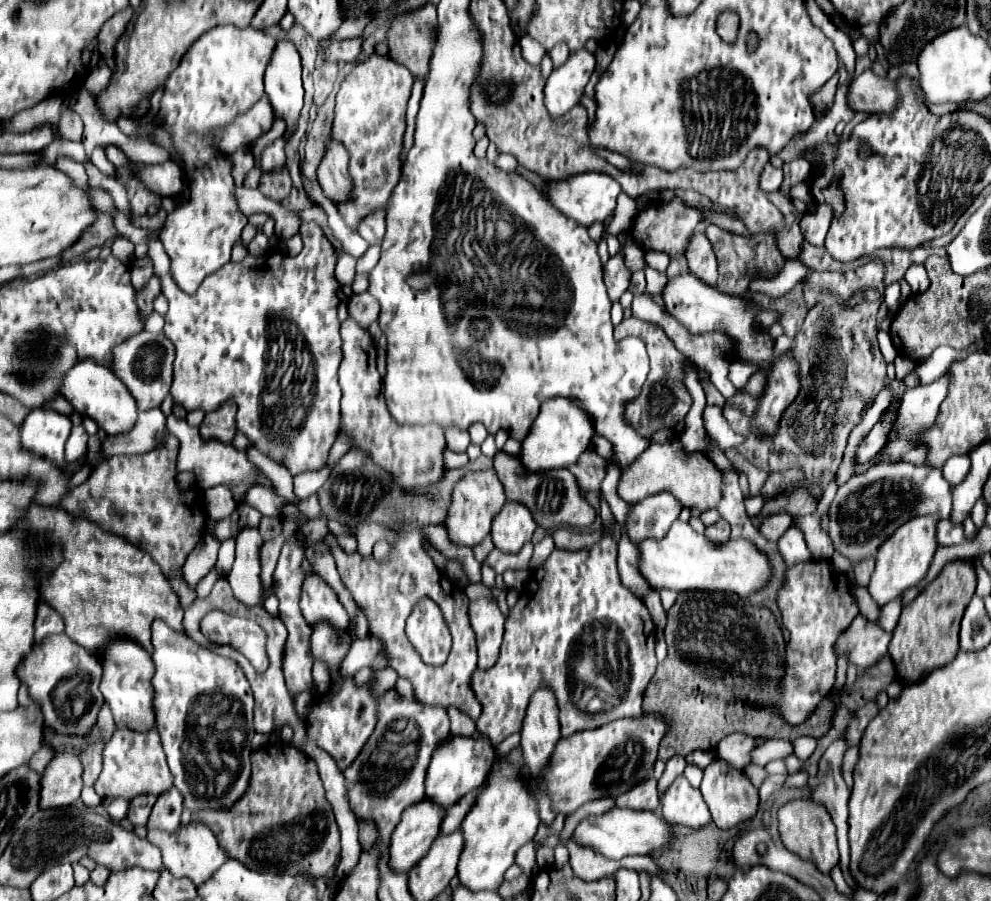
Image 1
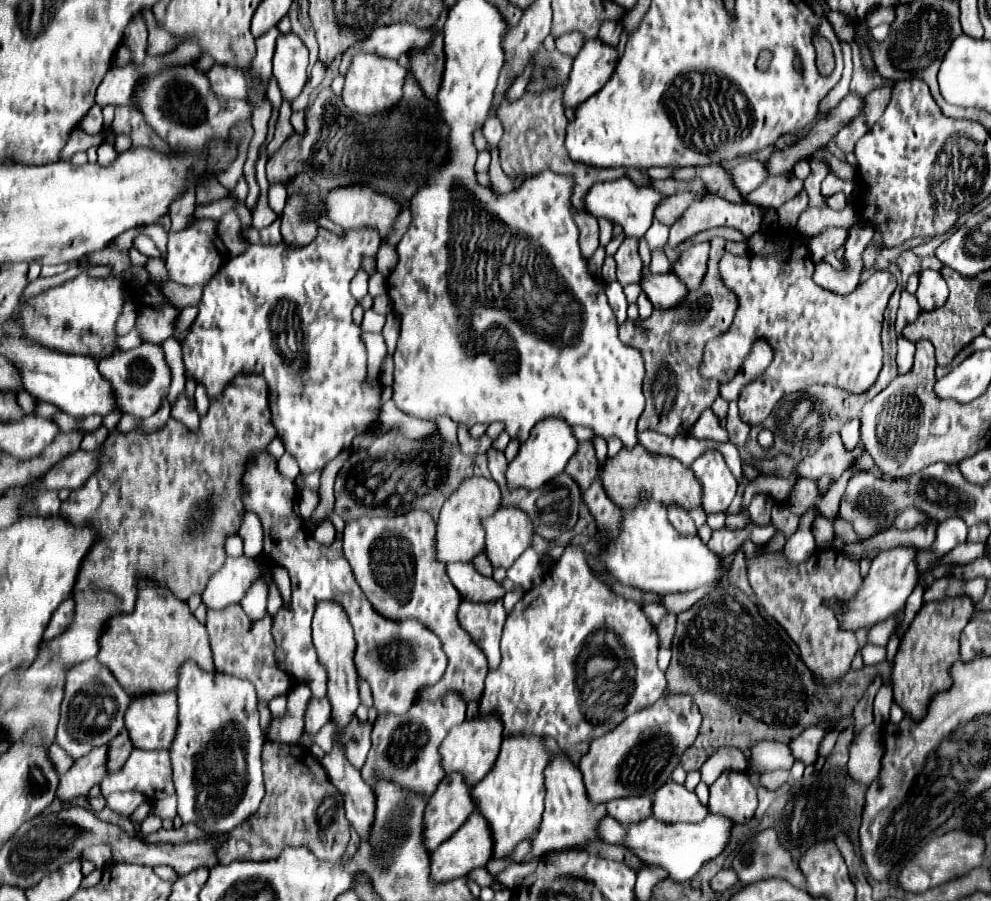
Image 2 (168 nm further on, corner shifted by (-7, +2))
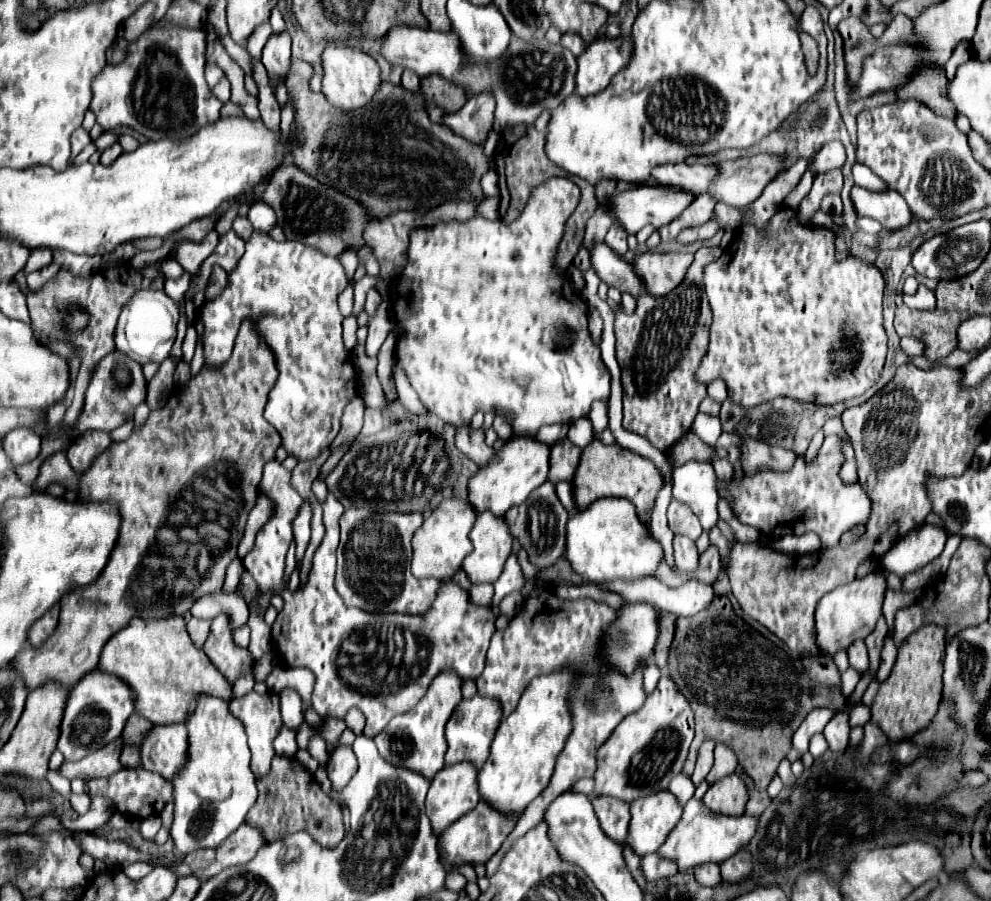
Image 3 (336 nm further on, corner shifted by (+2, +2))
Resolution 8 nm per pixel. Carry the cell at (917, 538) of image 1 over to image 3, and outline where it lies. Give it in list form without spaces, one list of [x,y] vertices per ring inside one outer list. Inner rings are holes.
[[[871,571],[863,579],[855,579],[851,583],[839,585],[831,593],[823,595],[817,611],[815,611],[815,627],[817,627],[817,643],[827,655],[835,655],[839,649],[847,649],[855,639],[865,639],[877,625],[883,599],[887,591],[887,579],[879,571]]]

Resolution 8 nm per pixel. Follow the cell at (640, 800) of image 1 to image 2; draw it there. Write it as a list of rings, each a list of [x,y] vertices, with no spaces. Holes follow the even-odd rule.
[[[646,795],[624,797],[624,799],[614,799],[612,803],[606,803],[606,809],[610,817],[614,817],[618,823],[628,827],[630,823],[644,821],[646,817],[652,815],[652,801]]]

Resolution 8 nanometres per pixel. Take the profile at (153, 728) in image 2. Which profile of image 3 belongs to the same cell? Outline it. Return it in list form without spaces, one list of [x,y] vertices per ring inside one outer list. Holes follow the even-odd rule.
[[[181,723],[153,725],[141,741],[141,763],[149,771],[159,771],[171,781],[171,775],[183,765],[187,751],[187,729]]]

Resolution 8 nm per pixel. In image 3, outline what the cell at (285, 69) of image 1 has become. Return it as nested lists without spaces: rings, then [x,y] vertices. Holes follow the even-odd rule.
[[[289,33],[271,35],[263,49],[263,65],[269,73],[271,87],[277,89],[279,83],[285,81],[289,69],[291,69],[291,37]]]

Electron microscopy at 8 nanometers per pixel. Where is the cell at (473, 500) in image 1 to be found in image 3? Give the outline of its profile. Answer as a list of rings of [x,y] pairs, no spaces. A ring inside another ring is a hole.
[[[449,497],[439,503],[439,507],[423,521],[423,525],[413,535],[413,563],[411,571],[417,579],[423,577],[435,577],[439,581],[449,581],[457,569],[461,567],[463,559],[471,553],[471,541],[469,531],[477,519],[477,513],[473,505],[467,499]]]

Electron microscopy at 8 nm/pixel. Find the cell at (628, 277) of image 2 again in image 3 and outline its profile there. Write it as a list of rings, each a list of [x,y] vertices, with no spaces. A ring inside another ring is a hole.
[[[613,223],[605,237],[605,243],[621,257],[627,253],[627,233],[623,231],[623,227],[619,227],[619,223]]]

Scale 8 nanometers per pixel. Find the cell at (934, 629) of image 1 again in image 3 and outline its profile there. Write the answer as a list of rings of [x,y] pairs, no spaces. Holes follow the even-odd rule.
[[[927,623],[923,627],[919,627],[911,637],[907,637],[907,641],[899,647],[899,655],[897,661],[891,669],[891,675],[881,683],[877,697],[871,705],[871,721],[875,721],[885,735],[889,737],[889,741],[901,741],[901,739],[909,739],[911,735],[915,735],[915,731],[919,731],[917,727],[923,727],[923,723],[929,723],[939,707],[939,699],[943,693],[943,651],[945,651],[945,627],[935,625],[935,623]]]

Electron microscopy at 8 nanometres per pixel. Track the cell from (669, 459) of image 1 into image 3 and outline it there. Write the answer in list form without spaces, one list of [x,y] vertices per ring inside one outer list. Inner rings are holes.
[[[593,441],[581,453],[581,463],[575,473],[575,501],[579,503],[579,511],[587,509],[595,499],[601,497],[625,497],[631,499],[639,513],[645,513],[655,507],[657,493],[663,489],[663,475],[657,465],[621,445],[603,445],[601,441]]]

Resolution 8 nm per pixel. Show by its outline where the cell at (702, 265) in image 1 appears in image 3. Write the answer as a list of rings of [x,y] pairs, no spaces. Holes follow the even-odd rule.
[[[639,253],[635,271],[643,277],[645,289],[653,295],[667,295],[683,279],[693,261],[691,253]]]

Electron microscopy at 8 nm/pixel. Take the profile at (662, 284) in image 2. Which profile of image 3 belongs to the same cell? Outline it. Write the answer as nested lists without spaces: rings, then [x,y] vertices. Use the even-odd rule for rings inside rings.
[[[597,243],[591,249],[591,263],[597,275],[611,287],[617,287],[623,293],[631,293],[635,299],[645,295],[645,283],[635,273],[633,265],[615,255],[605,243]]]

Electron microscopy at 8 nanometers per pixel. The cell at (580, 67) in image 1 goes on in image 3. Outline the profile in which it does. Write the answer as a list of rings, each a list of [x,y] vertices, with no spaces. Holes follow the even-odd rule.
[[[613,37],[597,39],[585,47],[577,57],[577,75],[575,75],[575,93],[581,97],[595,95],[603,91],[611,77],[627,65],[627,59],[633,51],[631,37]]]

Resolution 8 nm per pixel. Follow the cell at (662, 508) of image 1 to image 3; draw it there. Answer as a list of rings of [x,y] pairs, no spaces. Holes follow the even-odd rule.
[[[673,537],[673,549],[675,549],[673,553],[675,565],[685,573],[693,573],[697,567],[697,557],[699,557],[695,543],[689,537]]]

